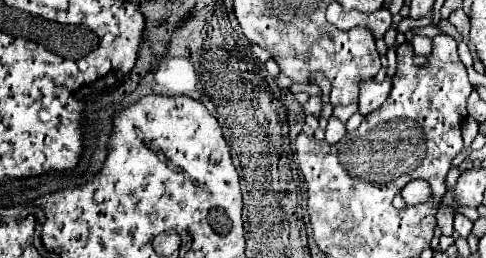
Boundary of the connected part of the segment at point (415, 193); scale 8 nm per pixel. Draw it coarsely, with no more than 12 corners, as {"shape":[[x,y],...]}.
{"shape":[[422,179],[410,181],[402,199],[408,205],[422,203],[430,197],[430,187]]}

